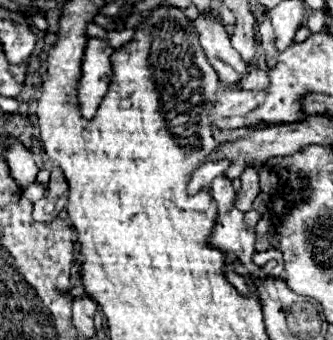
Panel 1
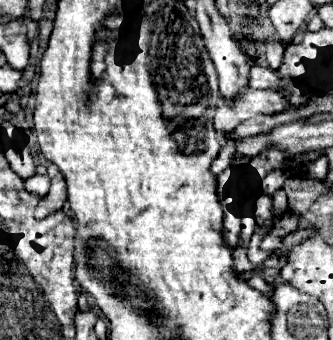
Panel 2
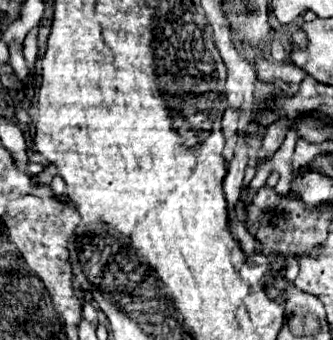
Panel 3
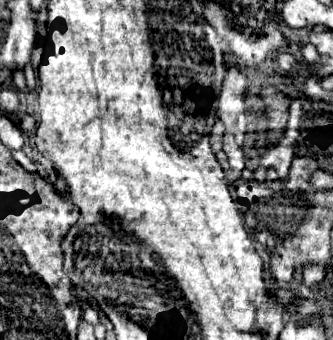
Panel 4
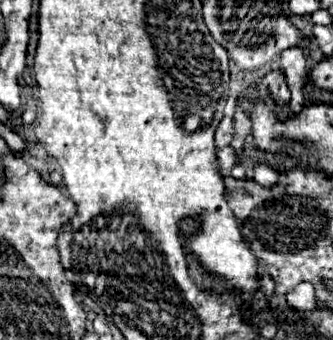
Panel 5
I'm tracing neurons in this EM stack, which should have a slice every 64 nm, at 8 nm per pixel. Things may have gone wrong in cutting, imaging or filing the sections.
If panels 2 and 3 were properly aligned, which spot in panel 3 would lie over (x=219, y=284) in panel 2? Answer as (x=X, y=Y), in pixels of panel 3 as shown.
(x=219, y=287)

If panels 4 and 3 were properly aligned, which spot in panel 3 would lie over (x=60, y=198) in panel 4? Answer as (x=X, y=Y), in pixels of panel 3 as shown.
(x=58, y=194)

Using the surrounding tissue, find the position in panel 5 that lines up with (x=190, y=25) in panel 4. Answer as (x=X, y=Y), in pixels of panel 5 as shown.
(x=193, y=38)

